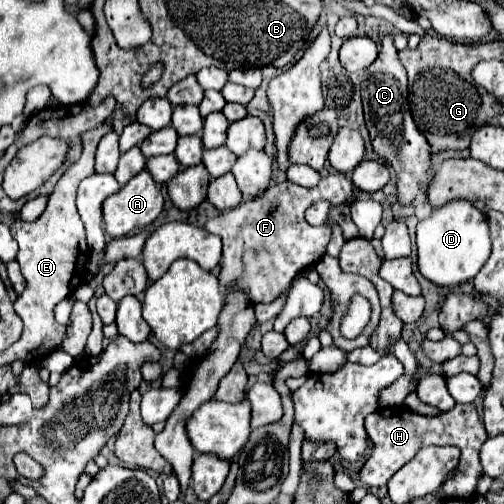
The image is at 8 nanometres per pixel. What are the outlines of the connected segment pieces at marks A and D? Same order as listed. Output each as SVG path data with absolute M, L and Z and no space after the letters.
M141 170L135 178L131 178L117 194L109 196L103 202L103 222L105 222L105 232L111 238L121 238L121 236L129 236L133 232L143 230L145 226L149 226L163 210L163 196L157 188L157 184L153 182L151 174L147 170Z
M449 202L433 210L433 214L417 224L417 268L429 282L437 286L459 286L473 280L483 268L491 252L489 226L483 212L475 210L471 202Z

